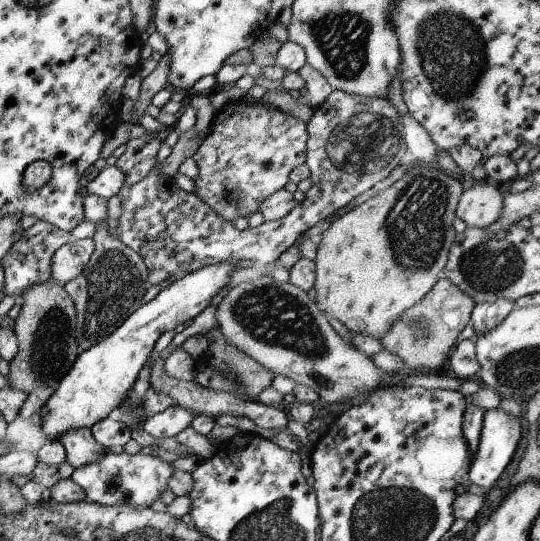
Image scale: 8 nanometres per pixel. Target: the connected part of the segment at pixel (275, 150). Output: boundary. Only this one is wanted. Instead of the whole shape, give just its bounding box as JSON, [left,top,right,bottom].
[192,97,306,222]

